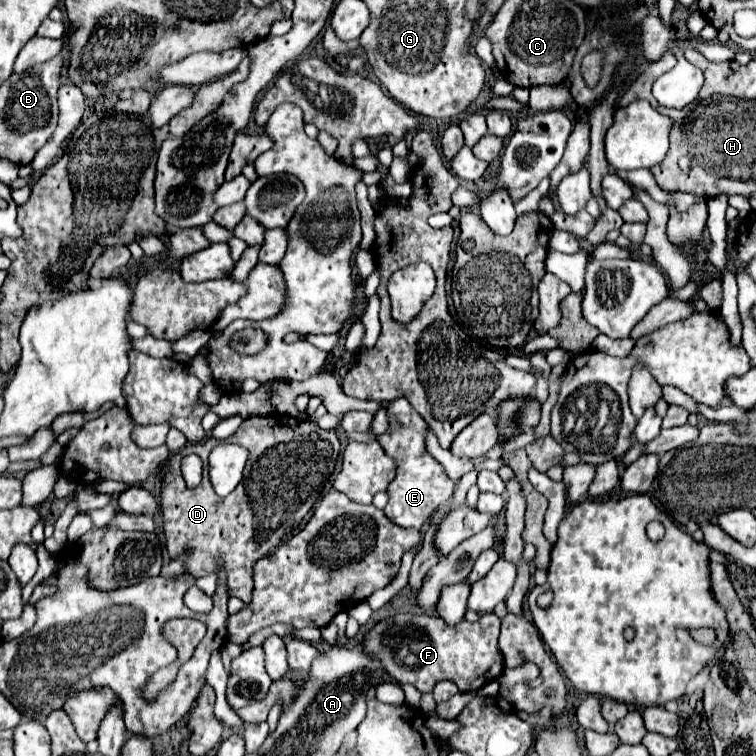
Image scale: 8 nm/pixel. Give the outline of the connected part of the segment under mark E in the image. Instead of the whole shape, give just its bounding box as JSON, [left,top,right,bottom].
[375,399,453,529]

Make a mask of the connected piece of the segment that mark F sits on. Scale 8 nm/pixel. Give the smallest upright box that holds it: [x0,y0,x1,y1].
[361,613,503,693]

